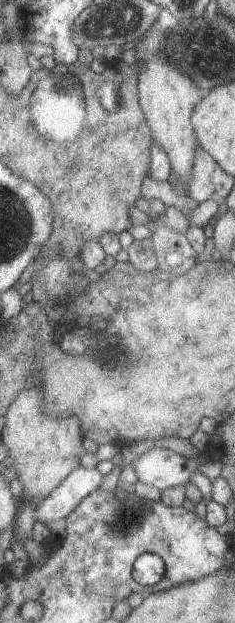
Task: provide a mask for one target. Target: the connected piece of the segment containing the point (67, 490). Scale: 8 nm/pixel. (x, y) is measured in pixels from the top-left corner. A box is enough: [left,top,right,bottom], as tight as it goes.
[36,469,106,525]

